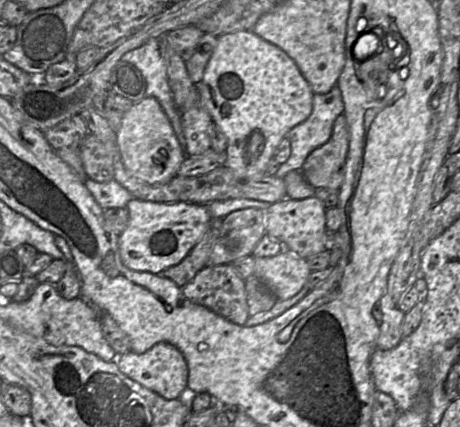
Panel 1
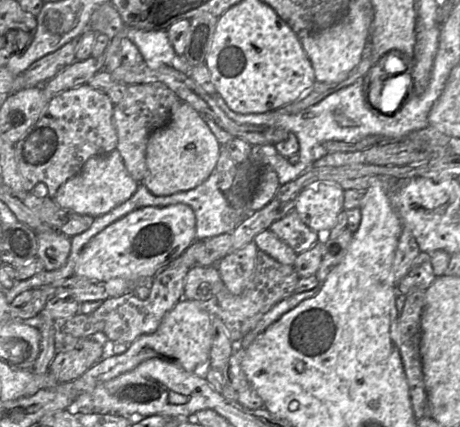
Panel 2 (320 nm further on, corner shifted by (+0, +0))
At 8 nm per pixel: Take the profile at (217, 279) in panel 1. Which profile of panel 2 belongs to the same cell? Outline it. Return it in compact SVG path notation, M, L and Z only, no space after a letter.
M251 241L215 265L222 281L232 294L240 295L246 288L255 269L258 252L257 245Z

